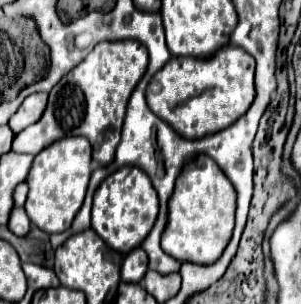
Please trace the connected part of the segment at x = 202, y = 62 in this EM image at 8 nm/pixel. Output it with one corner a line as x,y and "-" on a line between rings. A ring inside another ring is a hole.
225,45
205,59
171,57
169,63
165,63
165,67
149,81
147,105
179,135
187,139
205,137
235,123
235,119
249,109
255,99
253,75
253,57
237,45

